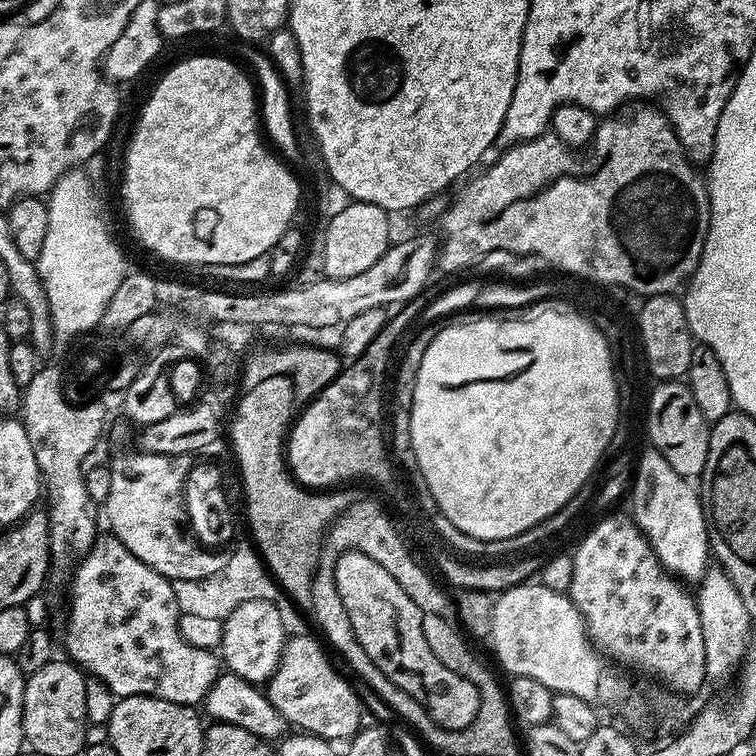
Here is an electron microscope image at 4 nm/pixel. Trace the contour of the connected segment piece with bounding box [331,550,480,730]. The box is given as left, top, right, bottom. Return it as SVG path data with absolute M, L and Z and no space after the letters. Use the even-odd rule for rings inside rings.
M355 550L344 552L337 558L336 564L331 565L332 577L338 590L338 598L350 618L350 626L354 626L354 634L363 650L383 674L386 674L394 685L400 687L406 694L412 695L427 710L430 718L443 728L462 730L474 722L480 705L480 691L466 678L454 674L454 670L446 670L438 658L434 658L434 650L426 643L426 634L422 630L424 613L418 608L408 590L398 586L390 573L374 558Z

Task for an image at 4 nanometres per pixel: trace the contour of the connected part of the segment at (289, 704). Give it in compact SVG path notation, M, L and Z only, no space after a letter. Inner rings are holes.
M296 636L287 641L276 672L266 684L266 695L293 729L304 734L321 736L323 740L347 741L362 727L360 721L360 700L352 693L352 688L332 669L326 653L320 649L319 639Z

